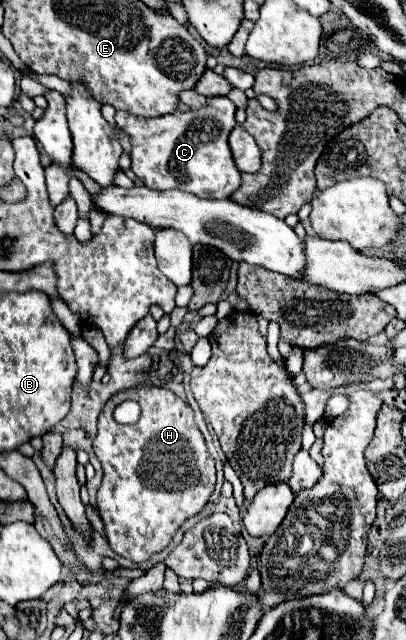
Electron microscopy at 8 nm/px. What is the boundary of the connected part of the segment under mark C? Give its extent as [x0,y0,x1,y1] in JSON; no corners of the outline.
[115,96,241,198]

